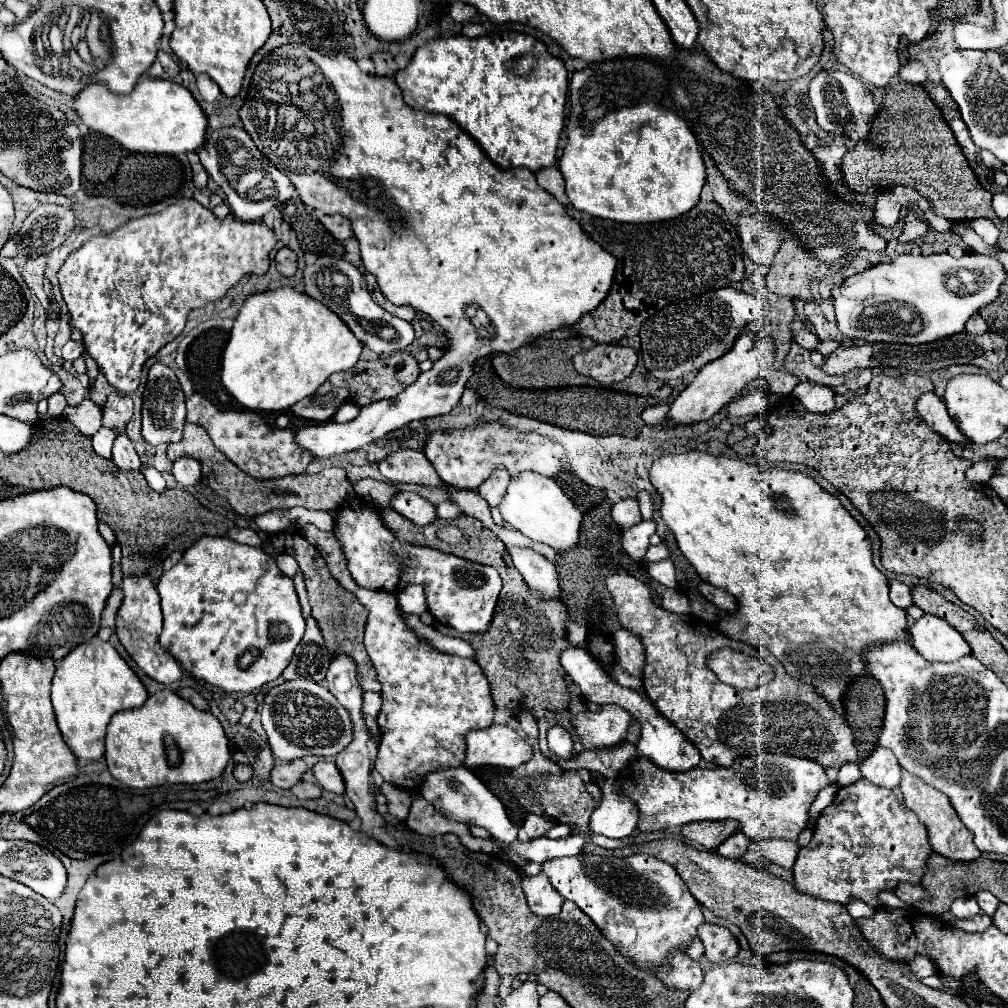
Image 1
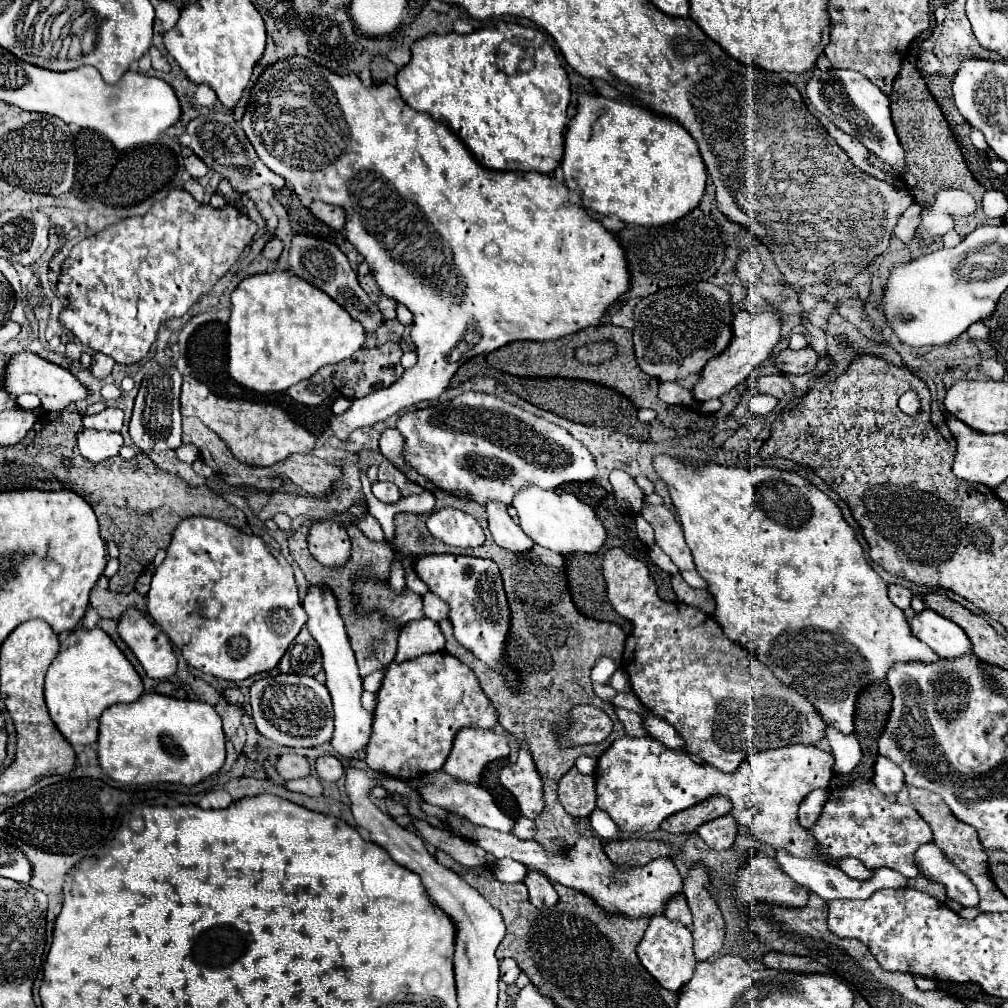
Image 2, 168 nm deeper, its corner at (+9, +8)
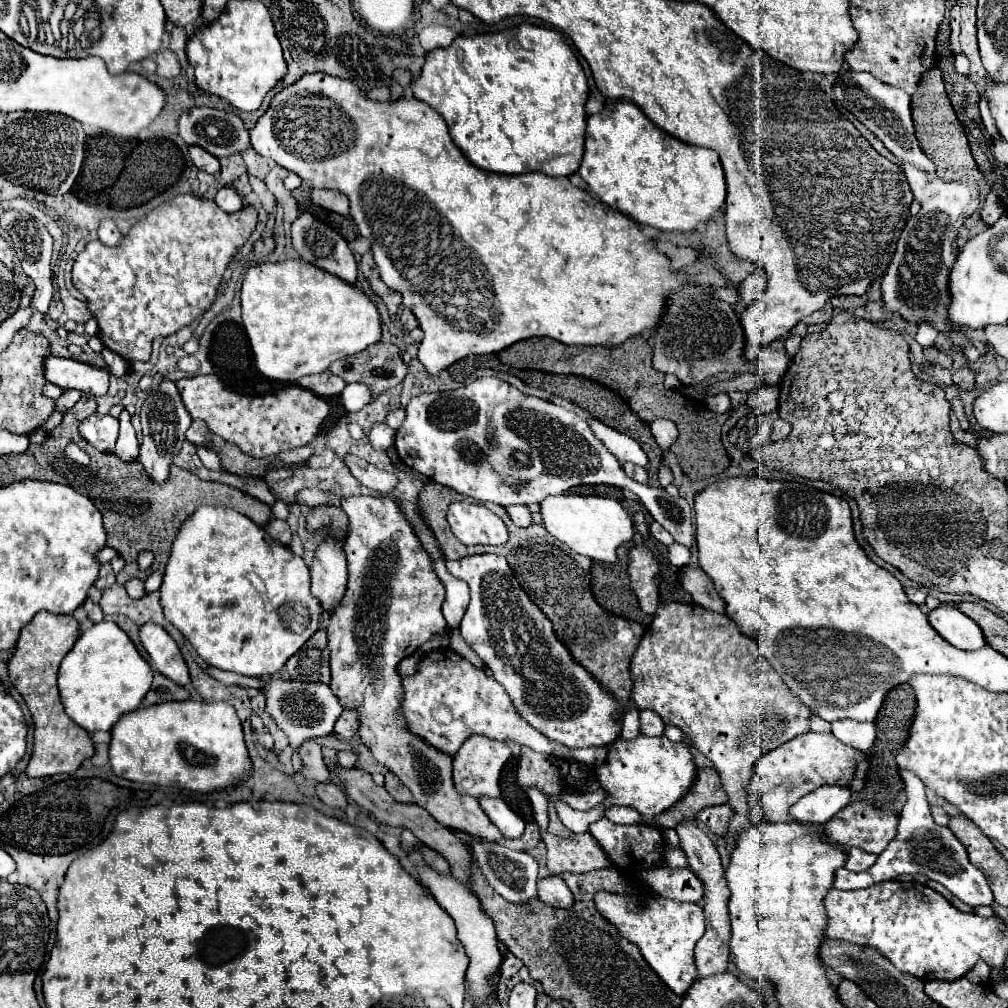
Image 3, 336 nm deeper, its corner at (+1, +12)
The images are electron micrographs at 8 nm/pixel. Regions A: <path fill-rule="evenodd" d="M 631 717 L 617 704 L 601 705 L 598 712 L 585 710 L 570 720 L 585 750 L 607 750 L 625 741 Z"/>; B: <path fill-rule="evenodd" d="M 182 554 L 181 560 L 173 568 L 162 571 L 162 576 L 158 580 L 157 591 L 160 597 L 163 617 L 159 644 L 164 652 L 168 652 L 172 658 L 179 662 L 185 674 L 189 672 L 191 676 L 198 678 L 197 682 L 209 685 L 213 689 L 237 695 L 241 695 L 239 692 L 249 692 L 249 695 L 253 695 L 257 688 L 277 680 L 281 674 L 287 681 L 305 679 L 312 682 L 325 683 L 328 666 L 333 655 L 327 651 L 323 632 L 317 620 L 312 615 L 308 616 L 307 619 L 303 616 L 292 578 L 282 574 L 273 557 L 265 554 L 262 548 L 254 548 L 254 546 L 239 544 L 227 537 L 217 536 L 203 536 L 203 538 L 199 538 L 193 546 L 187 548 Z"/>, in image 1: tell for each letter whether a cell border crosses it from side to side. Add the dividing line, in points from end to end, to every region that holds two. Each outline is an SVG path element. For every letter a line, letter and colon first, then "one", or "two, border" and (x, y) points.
A: one
B: two, border (306, 619), (304, 621), (305, 628), (302, 637), (294, 648), (293, 656), (282, 673)

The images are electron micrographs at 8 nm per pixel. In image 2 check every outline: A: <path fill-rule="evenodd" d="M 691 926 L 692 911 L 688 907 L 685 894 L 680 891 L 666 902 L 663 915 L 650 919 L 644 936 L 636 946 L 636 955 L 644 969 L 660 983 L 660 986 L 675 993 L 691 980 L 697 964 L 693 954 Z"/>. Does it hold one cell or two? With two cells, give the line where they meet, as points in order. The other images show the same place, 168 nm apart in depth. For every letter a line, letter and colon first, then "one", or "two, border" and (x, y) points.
A: two, border (662, 915), (665, 915), (670, 920), (680, 921), (690, 929)

